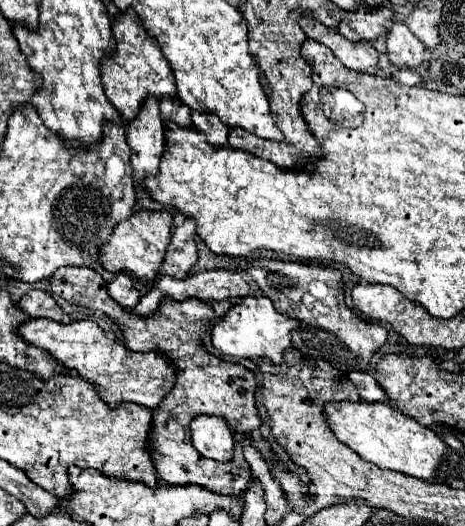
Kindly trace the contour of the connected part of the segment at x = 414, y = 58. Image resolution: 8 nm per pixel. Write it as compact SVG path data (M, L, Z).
M394 21L388 29L388 57L398 67L420 67L424 61L426 47L422 41L402 23Z

